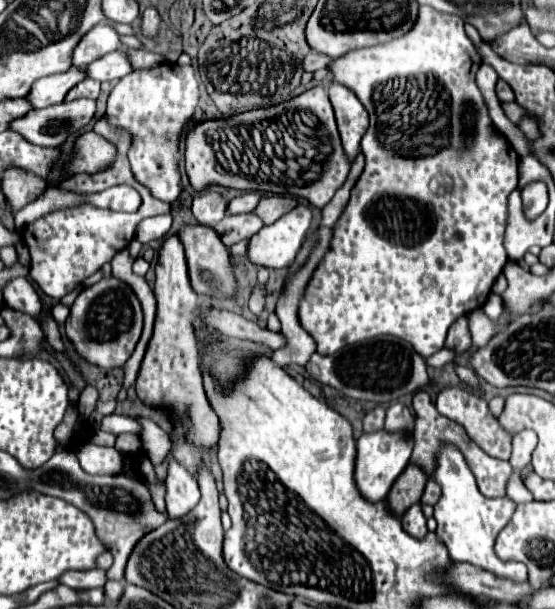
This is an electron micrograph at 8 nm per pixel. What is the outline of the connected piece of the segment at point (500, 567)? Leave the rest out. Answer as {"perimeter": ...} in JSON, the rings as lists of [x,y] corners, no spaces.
{"perimeter":[[[444,442],[436,454],[434,480],[442,488],[440,500],[434,504],[434,518],[438,522],[436,534],[446,544],[450,558],[454,562],[468,562],[468,564],[478,566],[482,570],[494,572],[496,576],[510,576],[512,580],[528,580],[526,564],[502,562],[494,556],[494,548],[492,548],[496,534],[514,516],[516,504],[508,496],[504,496],[504,498],[482,496],[464,454],[460,452],[458,446],[454,446],[450,442]]]}

